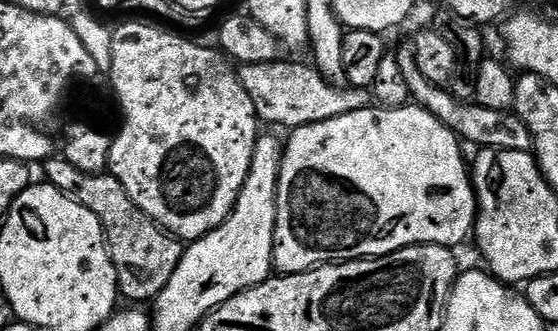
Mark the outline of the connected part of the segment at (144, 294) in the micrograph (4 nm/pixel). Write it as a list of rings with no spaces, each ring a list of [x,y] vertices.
[[[62,156],[50,157],[42,168],[47,183],[73,197],[100,218],[117,272],[119,295],[125,301],[128,299],[132,302],[149,303],[156,300],[175,273],[176,266],[182,261],[183,243],[144,214],[132,202],[132,198],[128,197],[128,192],[115,176],[78,170],[76,166],[72,166],[70,160]]]

